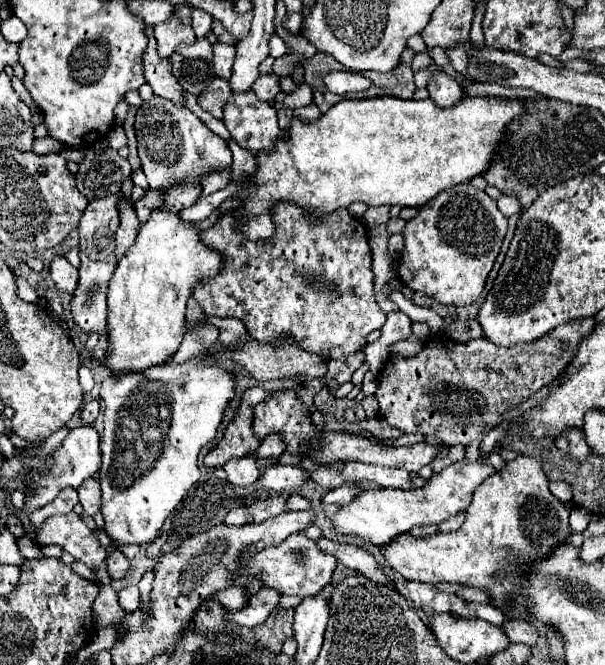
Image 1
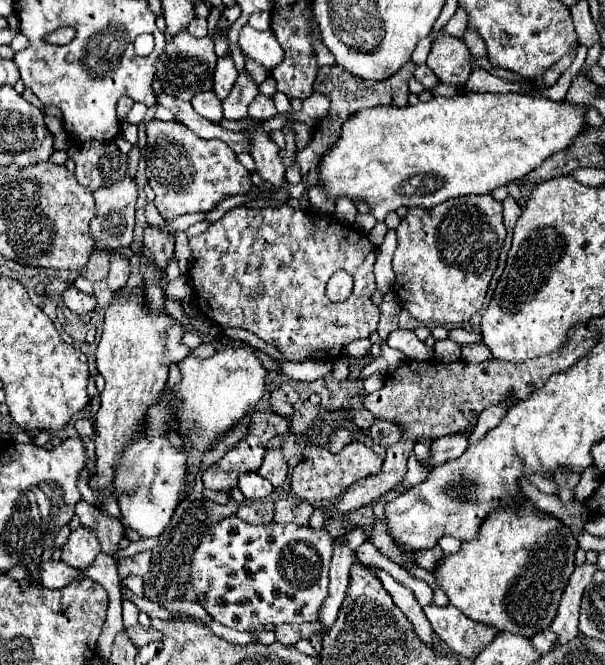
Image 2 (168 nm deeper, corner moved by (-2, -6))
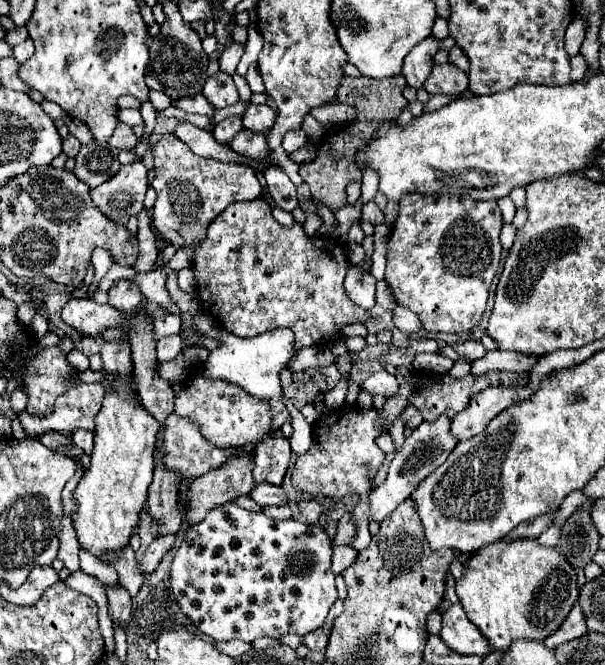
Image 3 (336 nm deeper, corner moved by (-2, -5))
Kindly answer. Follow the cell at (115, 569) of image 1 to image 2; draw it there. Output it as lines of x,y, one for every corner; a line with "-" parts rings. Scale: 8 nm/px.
150,551
136,553
134,557
120,557
118,559
118,573
120,579
126,579
130,575
144,575
150,567

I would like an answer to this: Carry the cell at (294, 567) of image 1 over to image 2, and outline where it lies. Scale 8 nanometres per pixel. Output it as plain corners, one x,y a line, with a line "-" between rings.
228,517
216,523
192,553
190,583
206,613
238,631
266,623
304,623
318,619
320,605
328,597
330,561
332,537
326,529
312,531
294,523
250,525

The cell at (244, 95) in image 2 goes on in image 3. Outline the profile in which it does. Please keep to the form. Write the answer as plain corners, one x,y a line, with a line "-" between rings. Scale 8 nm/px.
242,116
236,118
224,118
220,124
216,124
212,136
218,144
230,144
230,140
242,130

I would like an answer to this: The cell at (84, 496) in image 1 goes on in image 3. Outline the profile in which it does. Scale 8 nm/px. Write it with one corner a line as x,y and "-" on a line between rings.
130,546
124,548
122,552
118,552
118,554
114,556
114,562
108,560
108,564
116,568
120,584
122,584
122,586
130,592
130,596
134,598
134,596
138,594
142,582
144,582
144,574
138,570
136,558
134,558
134,550
132,550

